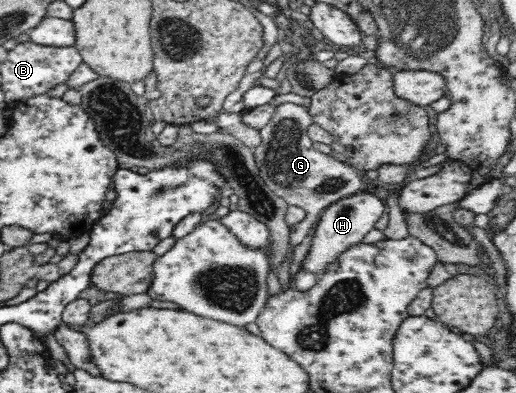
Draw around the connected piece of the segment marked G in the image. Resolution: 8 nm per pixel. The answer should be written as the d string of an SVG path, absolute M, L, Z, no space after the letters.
M280 104L272 120L259 130L260 142L252 148L262 181L289 205L299 206L306 211L306 218L290 229L290 239L294 246L300 244L306 234L310 234L318 216L329 204L354 195L362 184L362 178L358 177L355 167L313 148L313 142L306 133L312 122L309 110L304 104Z

